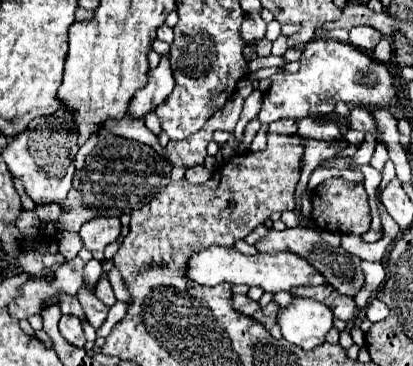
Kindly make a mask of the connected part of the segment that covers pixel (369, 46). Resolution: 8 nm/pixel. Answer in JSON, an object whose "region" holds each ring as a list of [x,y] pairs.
{"region":[[[356,26],[350,30],[350,44],[354,44],[356,48],[370,50],[370,52],[376,48],[380,38],[382,38],[382,34],[370,26]]]}

